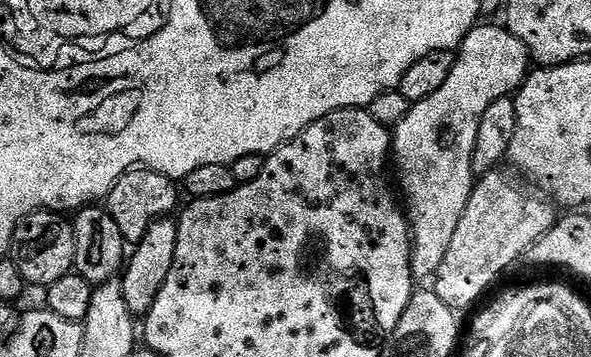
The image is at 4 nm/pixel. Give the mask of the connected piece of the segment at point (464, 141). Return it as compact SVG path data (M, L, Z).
M480 23L460 43L445 84L429 99L414 102L393 130L393 169L399 172L399 185L407 196L405 216L411 227L412 278L434 278L445 263L445 251L471 198L473 143L477 143L481 119L497 99L511 97L528 72L525 43L505 27Z

